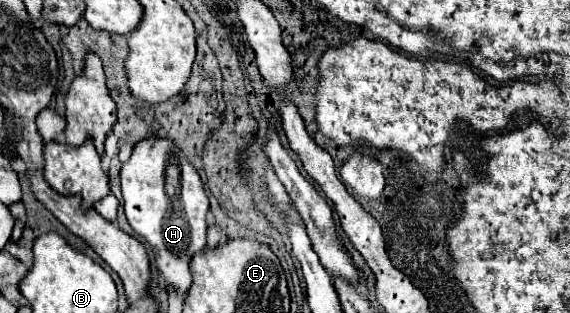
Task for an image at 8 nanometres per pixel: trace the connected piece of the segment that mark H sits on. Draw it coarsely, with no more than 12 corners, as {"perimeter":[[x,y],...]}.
{"perimeter":[[171,139],[123,163],[129,225],[185,293],[209,199]]}

